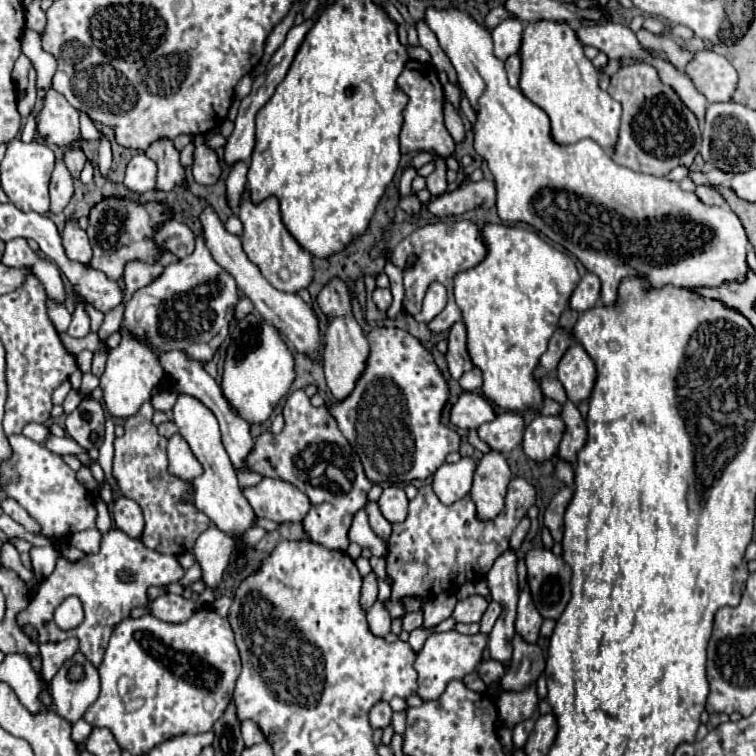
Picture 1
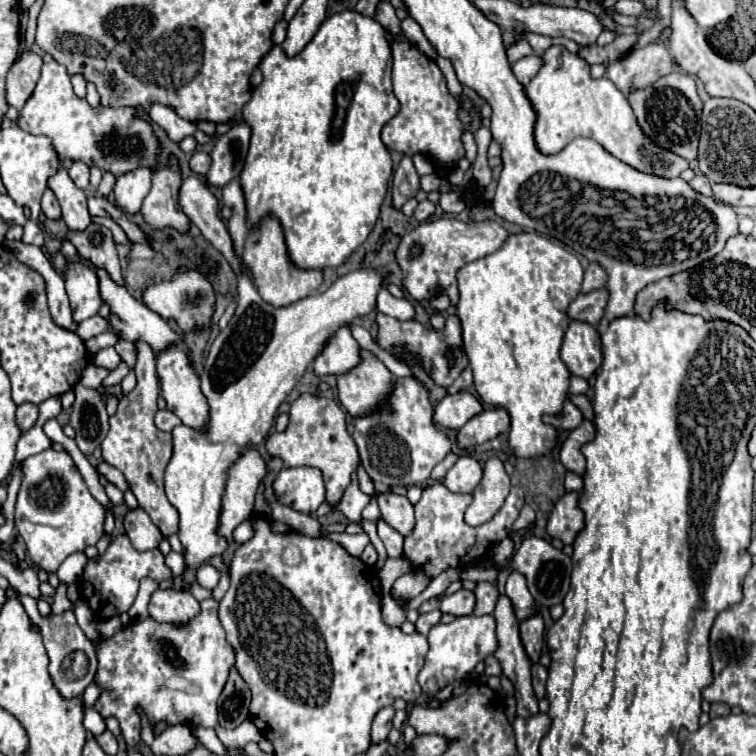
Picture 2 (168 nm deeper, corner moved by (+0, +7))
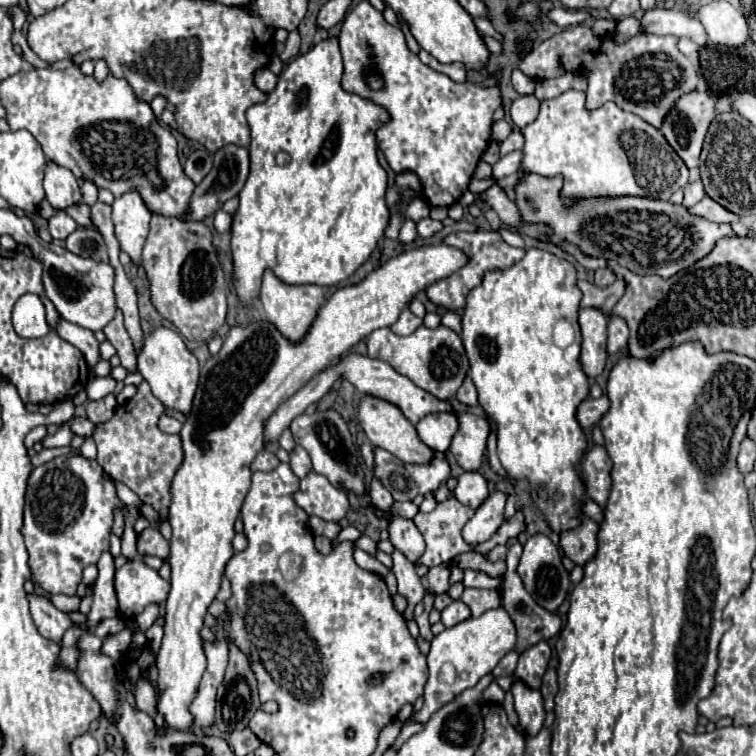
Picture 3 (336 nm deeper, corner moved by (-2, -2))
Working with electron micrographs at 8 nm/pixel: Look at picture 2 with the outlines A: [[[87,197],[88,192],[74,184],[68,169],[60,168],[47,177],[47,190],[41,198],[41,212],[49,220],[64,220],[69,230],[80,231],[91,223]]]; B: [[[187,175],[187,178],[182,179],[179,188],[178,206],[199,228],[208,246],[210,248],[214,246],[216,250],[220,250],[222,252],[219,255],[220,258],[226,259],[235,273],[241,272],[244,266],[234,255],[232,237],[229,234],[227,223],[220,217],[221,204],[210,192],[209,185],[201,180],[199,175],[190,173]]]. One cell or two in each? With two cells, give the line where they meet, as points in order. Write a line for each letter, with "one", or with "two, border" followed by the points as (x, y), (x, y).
A: two, border (47, 189), (53, 193), (59, 204), (61, 218)
B: one

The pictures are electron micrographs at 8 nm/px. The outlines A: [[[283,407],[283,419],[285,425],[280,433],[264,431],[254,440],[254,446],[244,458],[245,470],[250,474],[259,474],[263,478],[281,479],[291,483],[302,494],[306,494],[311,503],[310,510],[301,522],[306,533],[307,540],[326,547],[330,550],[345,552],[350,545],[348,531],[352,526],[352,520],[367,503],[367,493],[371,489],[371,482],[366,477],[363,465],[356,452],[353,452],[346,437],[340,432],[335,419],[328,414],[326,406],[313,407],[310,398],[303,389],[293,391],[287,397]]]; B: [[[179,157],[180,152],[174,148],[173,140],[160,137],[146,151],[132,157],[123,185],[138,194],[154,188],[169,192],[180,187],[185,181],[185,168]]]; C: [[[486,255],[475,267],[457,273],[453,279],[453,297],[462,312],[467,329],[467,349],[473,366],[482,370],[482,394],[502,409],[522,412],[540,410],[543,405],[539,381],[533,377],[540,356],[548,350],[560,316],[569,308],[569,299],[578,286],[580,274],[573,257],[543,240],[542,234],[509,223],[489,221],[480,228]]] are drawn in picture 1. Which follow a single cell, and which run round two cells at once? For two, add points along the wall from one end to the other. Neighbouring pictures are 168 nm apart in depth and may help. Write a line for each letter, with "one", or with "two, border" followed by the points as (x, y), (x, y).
A: one
B: two, border (142, 152), (155, 162), (155, 187)
C: one

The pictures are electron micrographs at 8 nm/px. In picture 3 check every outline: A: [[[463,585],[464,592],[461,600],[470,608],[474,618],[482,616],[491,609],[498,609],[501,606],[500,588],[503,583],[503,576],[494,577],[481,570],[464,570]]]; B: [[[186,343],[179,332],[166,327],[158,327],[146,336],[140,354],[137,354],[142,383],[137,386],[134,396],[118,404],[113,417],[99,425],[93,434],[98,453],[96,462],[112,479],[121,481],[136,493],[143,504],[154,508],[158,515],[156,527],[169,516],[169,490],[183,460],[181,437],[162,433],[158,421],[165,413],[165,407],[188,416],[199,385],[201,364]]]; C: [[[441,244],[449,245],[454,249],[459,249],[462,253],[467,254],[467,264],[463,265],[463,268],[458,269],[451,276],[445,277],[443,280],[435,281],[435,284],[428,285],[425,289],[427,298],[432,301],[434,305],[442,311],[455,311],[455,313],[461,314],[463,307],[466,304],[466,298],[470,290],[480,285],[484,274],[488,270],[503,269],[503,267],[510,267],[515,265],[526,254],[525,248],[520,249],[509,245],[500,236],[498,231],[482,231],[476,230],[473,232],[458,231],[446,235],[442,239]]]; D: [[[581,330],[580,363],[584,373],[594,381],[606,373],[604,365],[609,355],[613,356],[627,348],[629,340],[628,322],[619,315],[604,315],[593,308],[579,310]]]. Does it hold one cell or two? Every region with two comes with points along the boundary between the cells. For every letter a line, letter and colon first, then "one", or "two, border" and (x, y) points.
A: two, border (465, 588), (495, 588), (499, 590)
B: two, border (143, 380), (150, 387), (151, 392), (165, 406)
C: one
D: two, border (608, 316), (606, 321), (606, 349), (609, 354)

